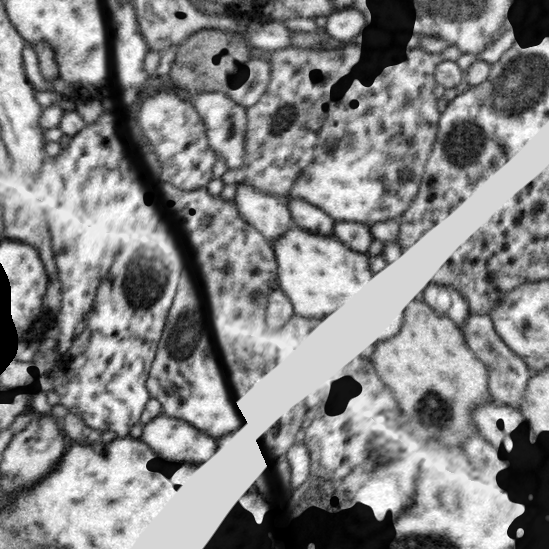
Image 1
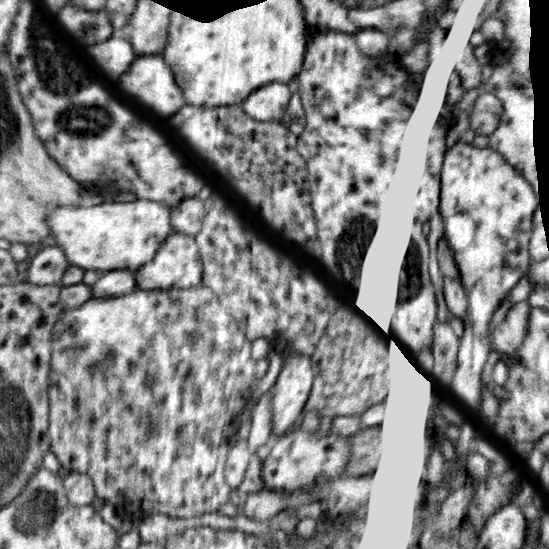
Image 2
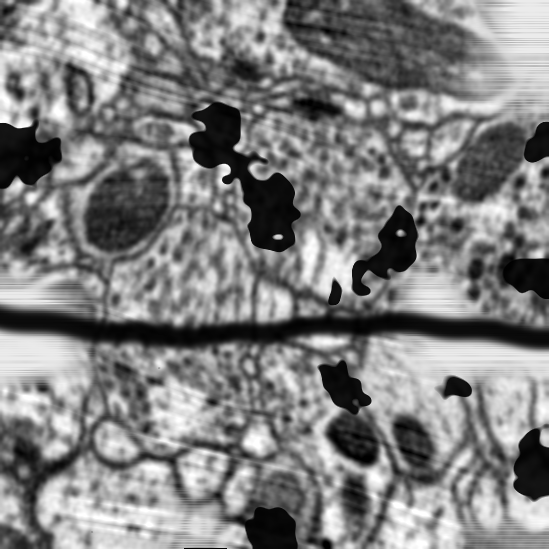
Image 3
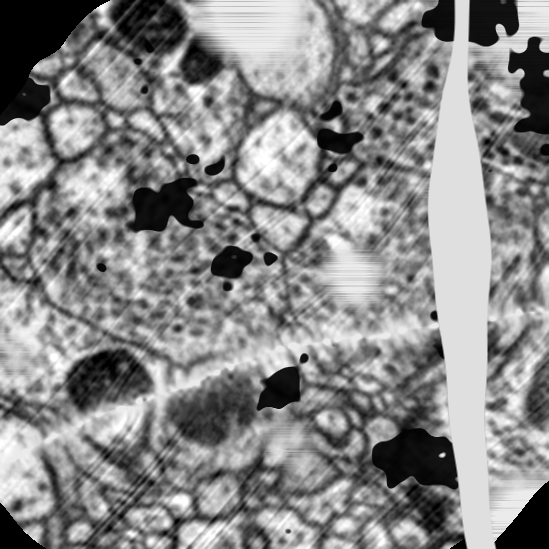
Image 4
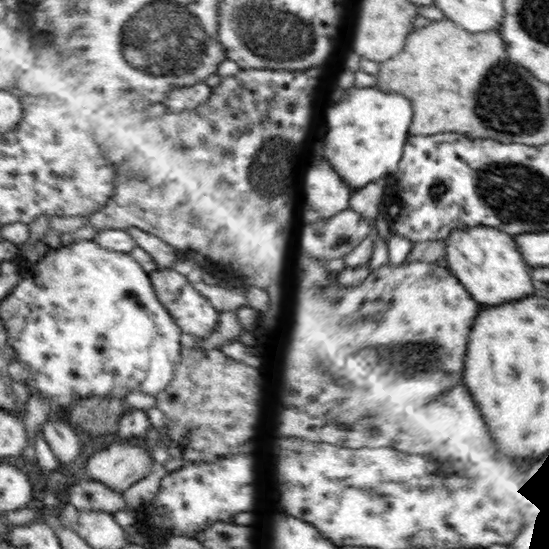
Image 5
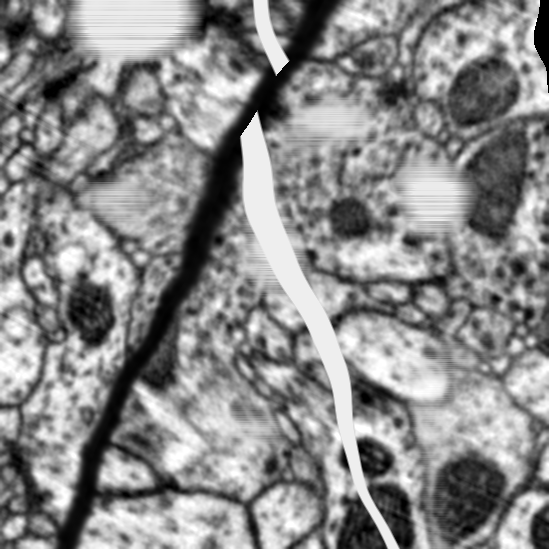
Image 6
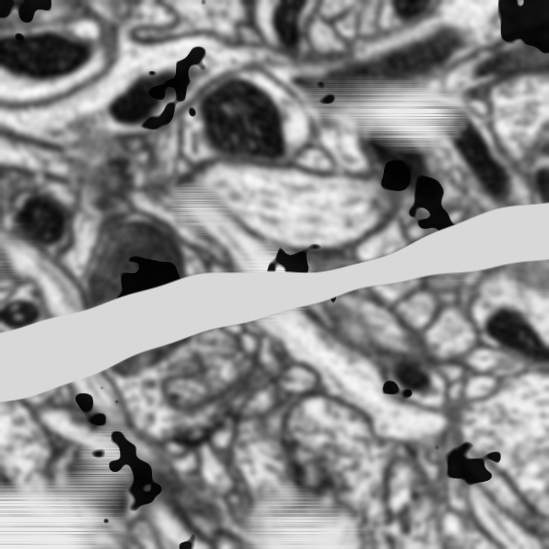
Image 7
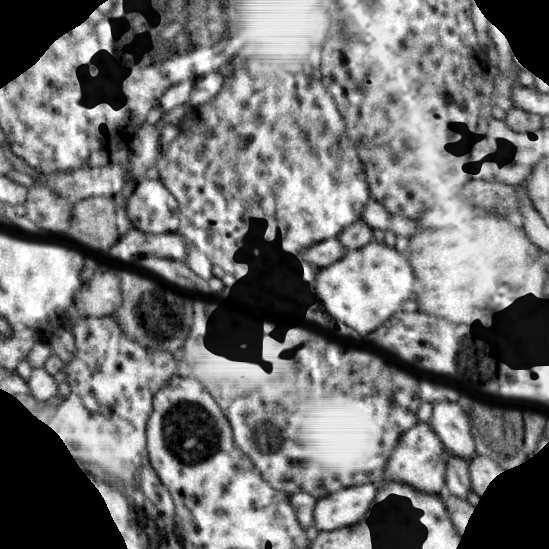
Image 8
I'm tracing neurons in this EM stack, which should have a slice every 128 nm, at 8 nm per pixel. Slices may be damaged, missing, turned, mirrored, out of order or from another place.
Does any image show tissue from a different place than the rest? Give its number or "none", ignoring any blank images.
7

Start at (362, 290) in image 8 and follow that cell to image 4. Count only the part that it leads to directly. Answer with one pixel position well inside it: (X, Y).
(280, 158)

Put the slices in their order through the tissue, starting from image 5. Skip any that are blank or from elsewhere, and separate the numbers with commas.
5, 6, 2, 4, 3, 8, 1

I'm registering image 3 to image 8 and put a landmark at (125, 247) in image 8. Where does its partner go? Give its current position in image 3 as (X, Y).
(184, 129)

